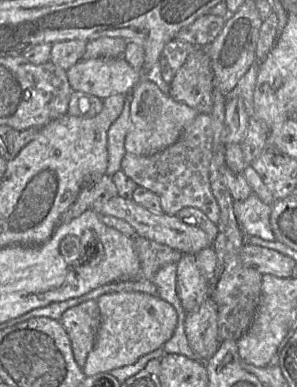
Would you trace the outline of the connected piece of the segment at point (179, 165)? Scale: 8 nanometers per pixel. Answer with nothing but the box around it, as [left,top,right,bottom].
[121,113,220,224]

